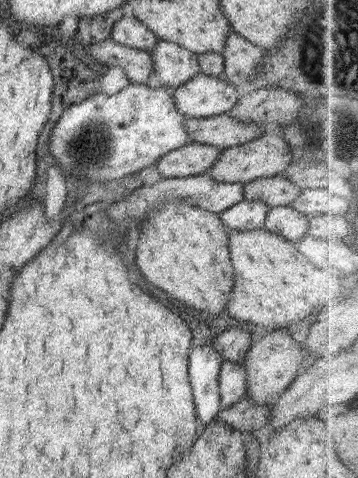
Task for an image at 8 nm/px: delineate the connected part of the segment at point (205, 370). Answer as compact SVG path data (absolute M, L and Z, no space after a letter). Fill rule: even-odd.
M215 339L193 349L188 355L190 384L193 390L195 413L203 425L209 424L222 410L219 395L219 375L223 358L213 346Z

